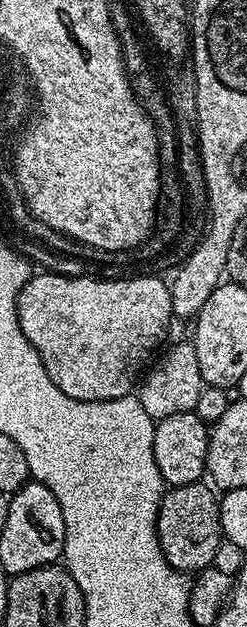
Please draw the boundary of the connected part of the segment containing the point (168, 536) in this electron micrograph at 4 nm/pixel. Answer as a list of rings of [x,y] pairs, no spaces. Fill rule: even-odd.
[[[207,482],[191,483],[181,487],[168,487],[164,493],[164,499],[158,509],[158,521],[156,522],[156,536],[160,542],[162,553],[166,561],[176,571],[185,573],[199,573],[205,567],[213,566],[217,562],[216,554],[222,544],[222,532],[220,530],[220,504],[218,495]]]

